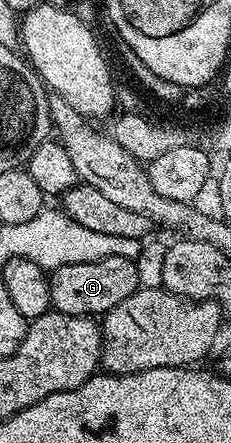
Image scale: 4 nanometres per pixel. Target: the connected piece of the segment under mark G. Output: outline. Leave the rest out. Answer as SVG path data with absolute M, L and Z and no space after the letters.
M109 256L105 260L93 260L81 264L65 264L50 271L51 304L54 309L69 316L102 316L121 300L140 290L135 262L121 256Z

